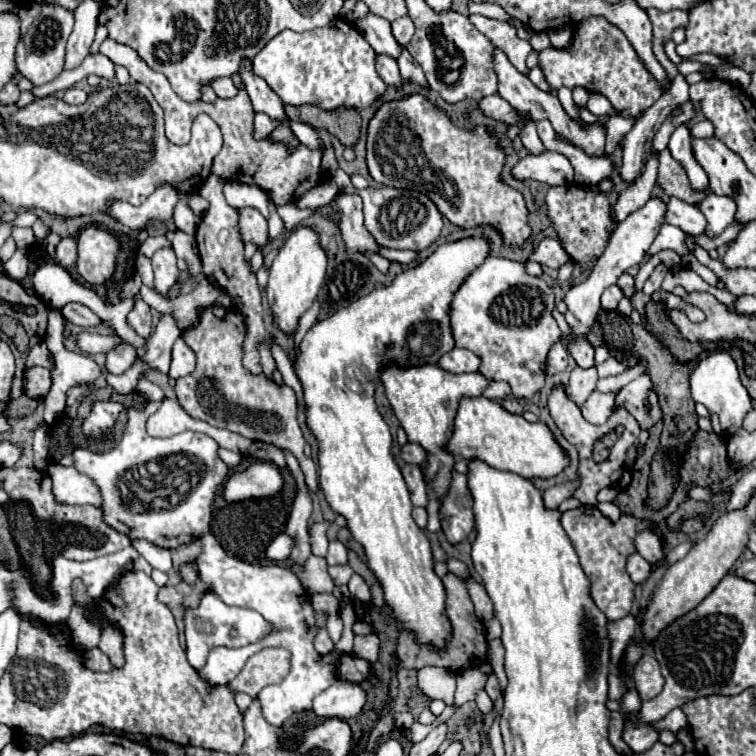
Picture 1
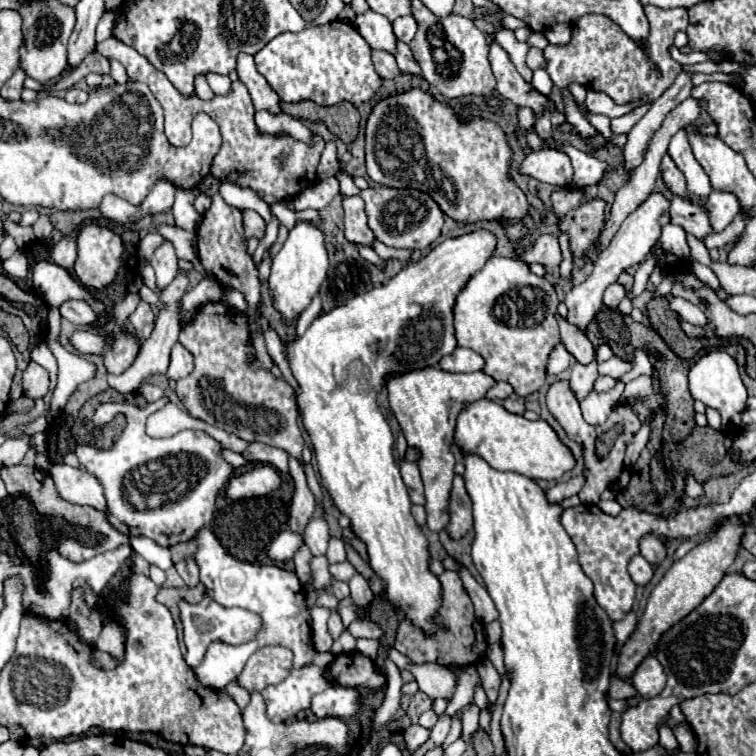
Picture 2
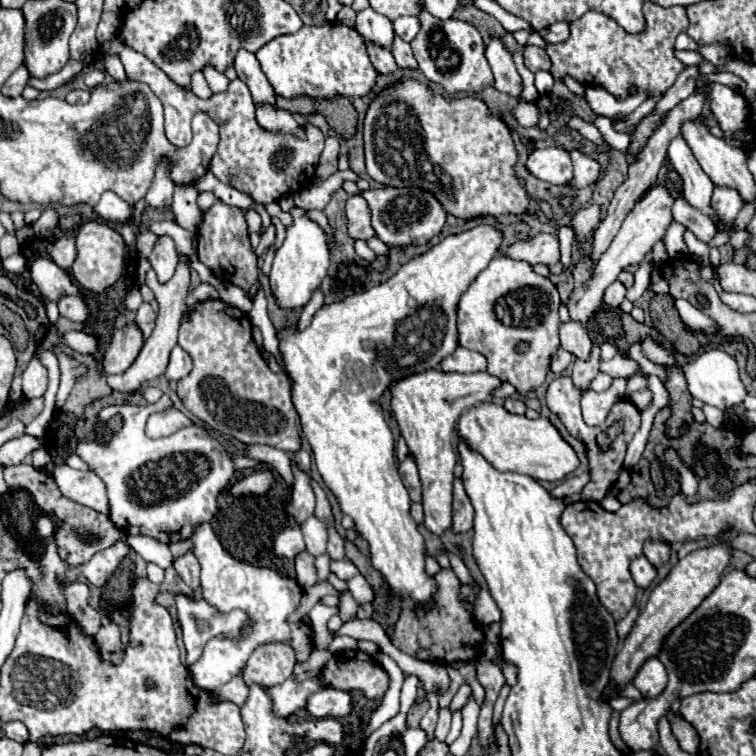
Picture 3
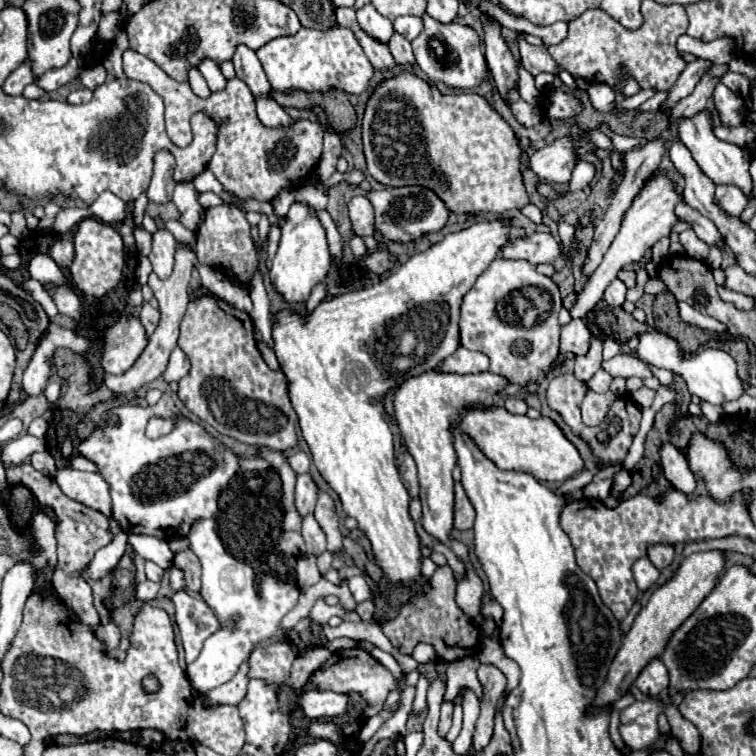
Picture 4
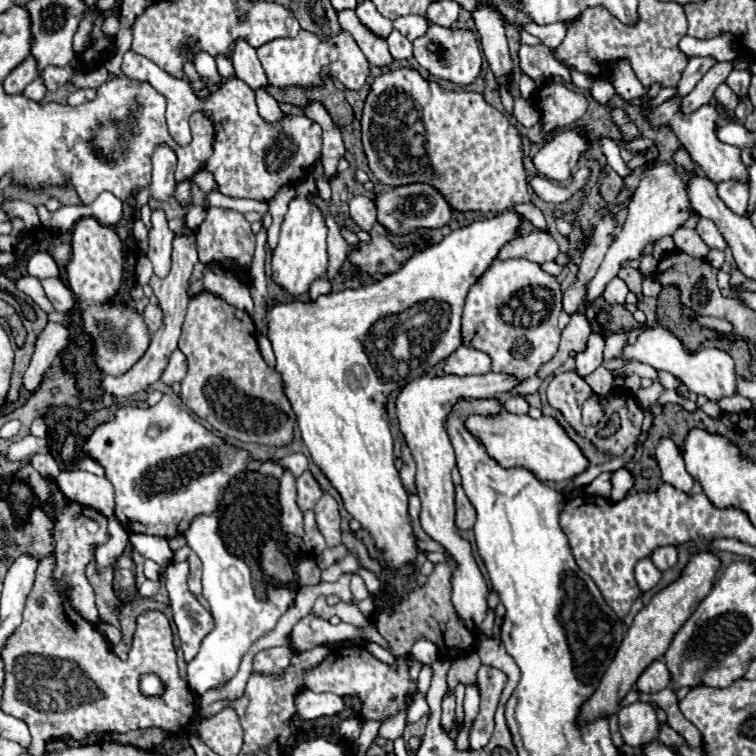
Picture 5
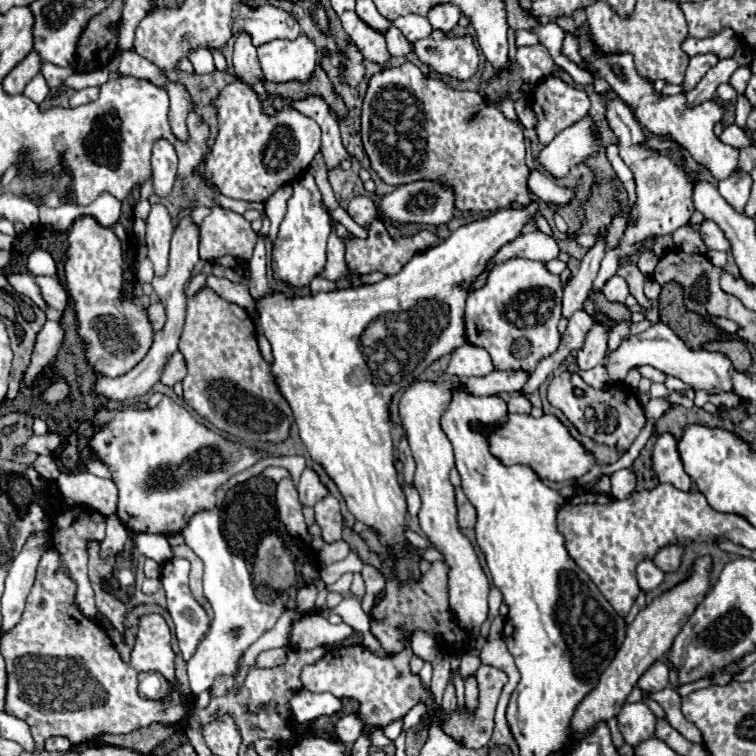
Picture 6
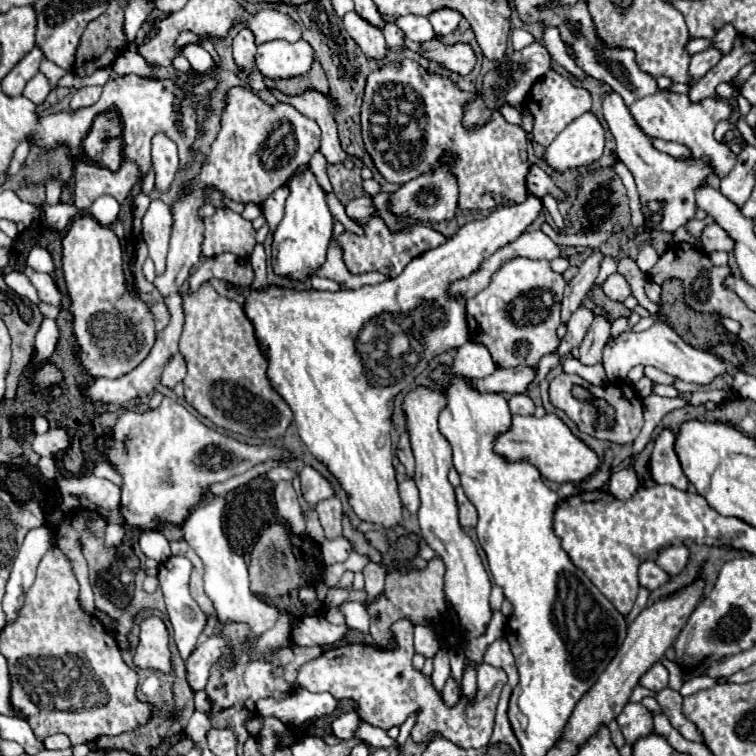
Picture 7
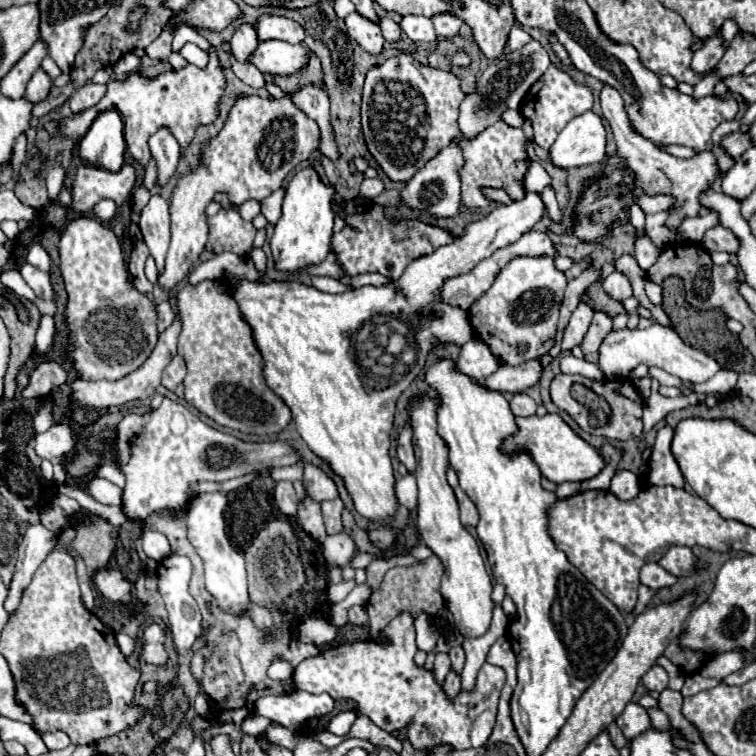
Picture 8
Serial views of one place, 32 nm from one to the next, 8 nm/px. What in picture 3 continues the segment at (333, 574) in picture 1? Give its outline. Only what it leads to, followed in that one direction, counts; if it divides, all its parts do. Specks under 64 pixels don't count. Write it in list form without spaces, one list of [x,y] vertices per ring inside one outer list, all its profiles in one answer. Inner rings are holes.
[[[347,559],[332,561],[330,564],[330,571],[339,579],[348,581],[354,576],[354,572],[357,572],[357,568]]]

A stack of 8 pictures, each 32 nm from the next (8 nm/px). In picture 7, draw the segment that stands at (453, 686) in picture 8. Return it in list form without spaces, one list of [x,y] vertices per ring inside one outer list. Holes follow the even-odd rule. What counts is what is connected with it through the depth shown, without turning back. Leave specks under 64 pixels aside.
[[[450,676],[450,678],[446,680],[446,686],[444,686],[444,690],[442,690],[442,696],[444,696],[444,702],[446,702],[448,706],[454,706],[454,704],[456,704],[456,700],[458,700],[458,696],[460,696],[460,686],[458,686],[458,682],[456,682],[454,676]]]

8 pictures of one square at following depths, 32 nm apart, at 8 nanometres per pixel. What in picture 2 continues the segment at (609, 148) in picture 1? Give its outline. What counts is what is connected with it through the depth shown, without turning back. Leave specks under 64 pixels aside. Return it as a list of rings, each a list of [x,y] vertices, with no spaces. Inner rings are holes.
[[[651,103],[636,108],[634,111],[618,118],[611,119],[610,127],[614,134],[627,134],[632,127],[645,115]]]

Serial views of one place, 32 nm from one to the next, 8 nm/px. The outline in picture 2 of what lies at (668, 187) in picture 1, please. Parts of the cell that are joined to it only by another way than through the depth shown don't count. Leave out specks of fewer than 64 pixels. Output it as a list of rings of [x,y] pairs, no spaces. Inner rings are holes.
[[[668,154],[662,160],[662,176],[664,176],[664,183],[669,191],[681,198],[688,199],[686,180],[680,174],[680,170],[674,166],[674,162],[670,160]]]

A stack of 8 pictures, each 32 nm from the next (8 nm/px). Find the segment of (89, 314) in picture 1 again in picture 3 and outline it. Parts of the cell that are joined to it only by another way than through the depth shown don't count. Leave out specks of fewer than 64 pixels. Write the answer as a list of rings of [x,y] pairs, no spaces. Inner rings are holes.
[[[60,296],[58,300],[58,310],[62,316],[82,324],[88,318],[88,306],[80,296]]]

